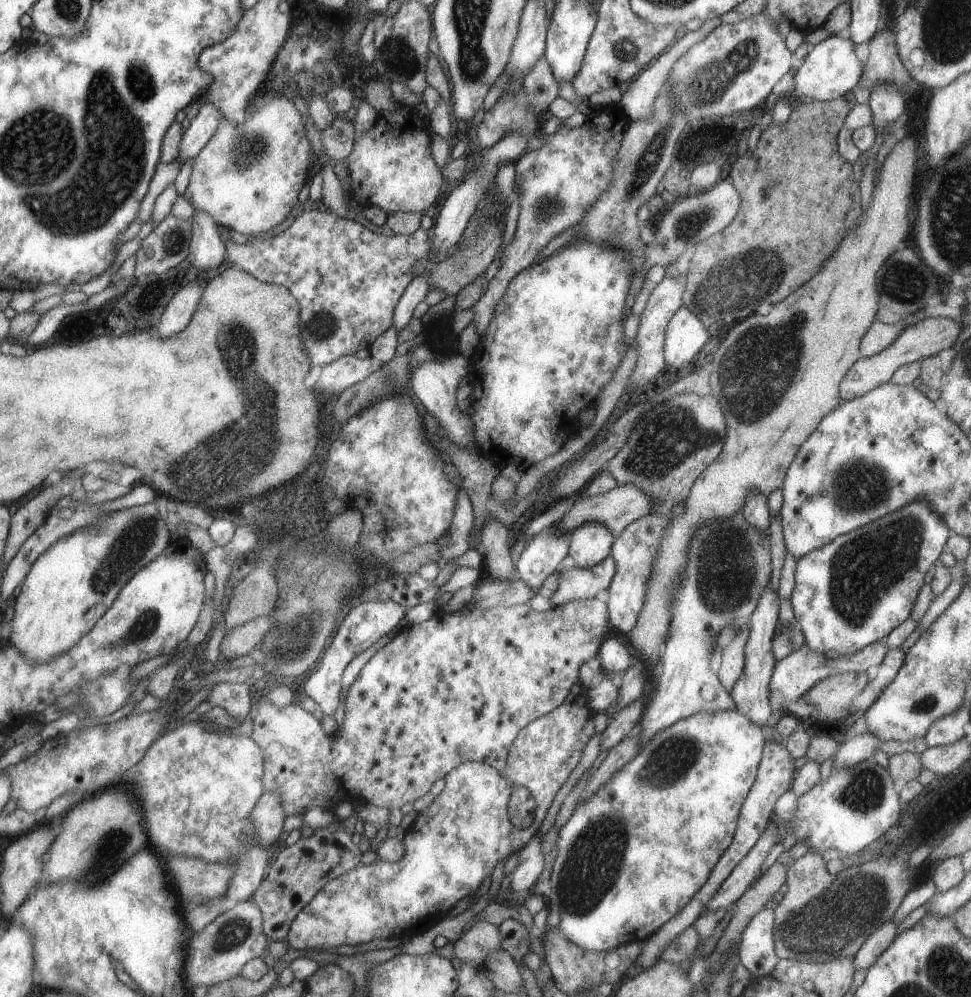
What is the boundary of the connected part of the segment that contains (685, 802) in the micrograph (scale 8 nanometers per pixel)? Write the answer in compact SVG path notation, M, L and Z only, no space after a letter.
M736 710L690 715L646 741L640 752L628 764L613 774L612 778L598 788L593 795L581 802L558 833L555 845L557 851L550 862L550 895L546 897L547 909L560 914L561 922L556 929L560 929L566 938L587 951L607 951L618 949L619 946L628 943L646 941L675 914L680 913L692 901L695 894L703 888L716 862L732 844L742 803L748 796L752 783L755 782L759 762L763 755L765 736L759 724L754 724L747 716Z

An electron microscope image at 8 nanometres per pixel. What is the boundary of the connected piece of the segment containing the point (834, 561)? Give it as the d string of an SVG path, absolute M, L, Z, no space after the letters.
M922 499L909 502L901 509L870 521L799 558L795 587L789 599L805 643L817 653L838 652L838 656L846 656L866 645L883 641L896 626L910 619L913 604L925 583L924 574L936 564L951 535L952 530L939 517L937 510Z

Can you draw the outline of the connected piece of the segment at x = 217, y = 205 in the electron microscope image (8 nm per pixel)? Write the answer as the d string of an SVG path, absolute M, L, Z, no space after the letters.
M274 98L258 111L249 110L242 123L236 124L226 117L221 120L215 136L193 158L189 185L183 196L190 200L195 210L208 211L220 226L256 236L282 222L288 210L298 202L298 192L308 178L310 154L312 148L296 106L284 98Z

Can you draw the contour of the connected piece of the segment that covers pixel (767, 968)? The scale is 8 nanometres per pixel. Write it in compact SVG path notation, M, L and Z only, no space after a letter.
M768 905L750 919L739 940L737 960L746 967L753 980L770 975L781 959L775 946L774 923L774 906Z

